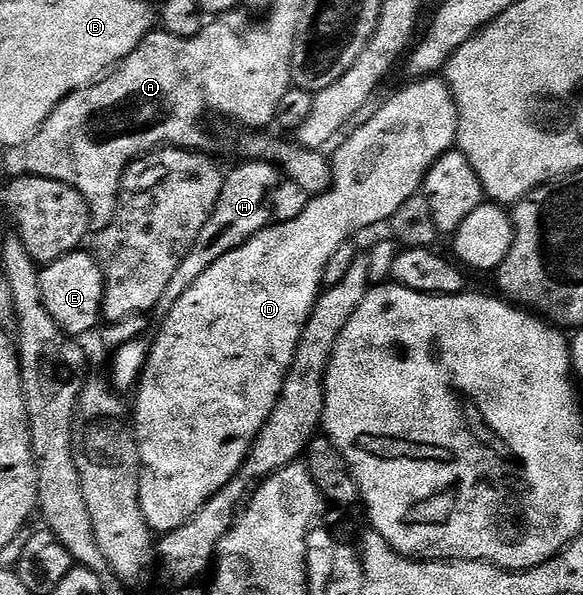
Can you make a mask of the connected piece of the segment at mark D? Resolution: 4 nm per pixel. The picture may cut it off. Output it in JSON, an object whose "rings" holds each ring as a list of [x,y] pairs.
{"rings":[[[437,75],[417,79],[409,84],[413,85],[399,90],[390,101],[383,102],[374,111],[373,117],[366,116],[364,118],[366,121],[362,120],[356,126],[358,129],[353,134],[350,132],[344,138],[346,141],[334,153],[331,153],[333,163],[333,187],[331,189],[328,189],[323,195],[312,198],[303,211],[303,215],[299,215],[299,219],[270,224],[268,227],[260,229],[250,241],[245,242],[235,251],[223,255],[223,259],[219,259],[211,267],[207,267],[207,271],[203,271],[203,275],[199,275],[199,279],[195,279],[195,283],[191,283],[187,295],[183,295],[183,299],[179,299],[179,303],[175,303],[175,307],[169,313],[164,314],[162,321],[165,322],[162,323],[157,338],[152,338],[149,362],[145,364],[145,371],[135,389],[137,410],[134,408],[131,413],[133,432],[137,434],[137,454],[141,456],[141,506],[149,528],[153,530],[154,534],[164,535],[186,525],[201,510],[203,503],[207,503],[207,499],[215,496],[233,478],[235,471],[239,471],[239,467],[245,461],[245,456],[249,453],[249,448],[259,435],[259,431],[267,423],[267,419],[283,391],[285,376],[289,374],[289,368],[295,359],[295,351],[303,327],[307,323],[318,297],[323,292],[321,280],[323,279],[323,271],[327,267],[327,259],[331,259],[331,255],[335,255],[335,251],[339,251],[339,247],[350,244],[356,233],[361,233],[364,229],[371,228],[372,225],[384,226],[388,223],[395,215],[395,211],[399,211],[399,207],[403,207],[403,203],[407,203],[407,199],[418,196],[422,192],[421,184],[424,181],[423,195],[431,207],[431,215],[435,218],[437,232],[441,235],[456,233],[458,227],[463,223],[463,219],[467,219],[467,215],[471,215],[471,211],[475,211],[475,207],[479,207],[486,200],[483,187],[479,183],[479,175],[475,175],[475,167],[471,167],[469,160],[460,151],[445,153],[449,148],[452,150],[457,144],[457,104],[453,101],[449,86]]]}

